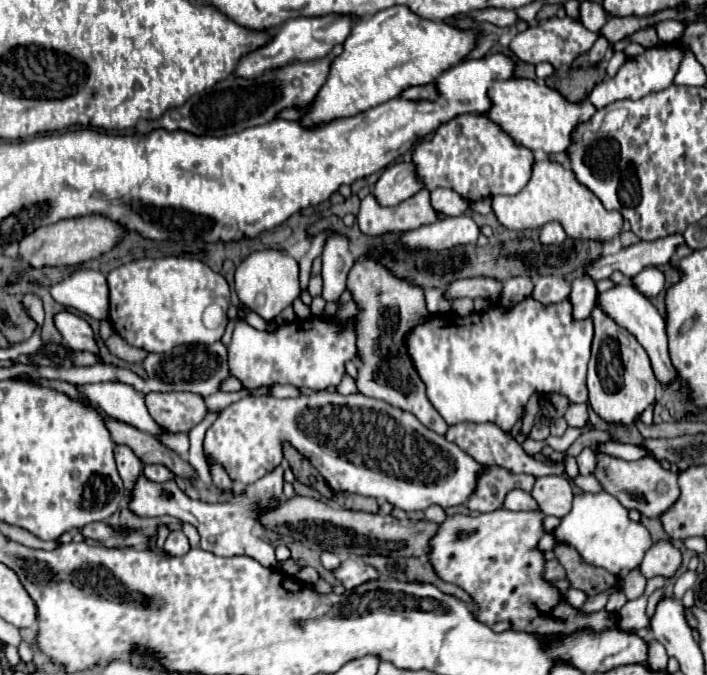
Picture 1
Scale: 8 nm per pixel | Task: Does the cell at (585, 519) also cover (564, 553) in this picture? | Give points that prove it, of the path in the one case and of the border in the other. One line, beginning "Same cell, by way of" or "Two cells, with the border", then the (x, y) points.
Two cells, with the border (561, 544), (574, 547), (584, 558), (584, 561), (596, 565), (596, 567), (603, 567), (615, 576), (618, 581)

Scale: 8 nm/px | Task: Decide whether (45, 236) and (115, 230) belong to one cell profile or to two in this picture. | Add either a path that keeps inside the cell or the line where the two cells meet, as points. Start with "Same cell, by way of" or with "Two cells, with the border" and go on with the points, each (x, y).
Same cell, by way of (79, 226)

